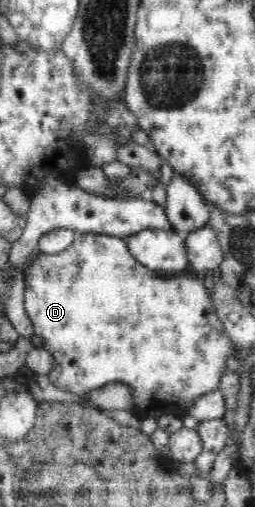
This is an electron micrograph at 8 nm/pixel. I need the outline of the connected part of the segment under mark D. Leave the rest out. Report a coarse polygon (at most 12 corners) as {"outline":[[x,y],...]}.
{"outline":[[76,234],[23,272],[62,391],[182,419],[239,352],[201,279]]}

